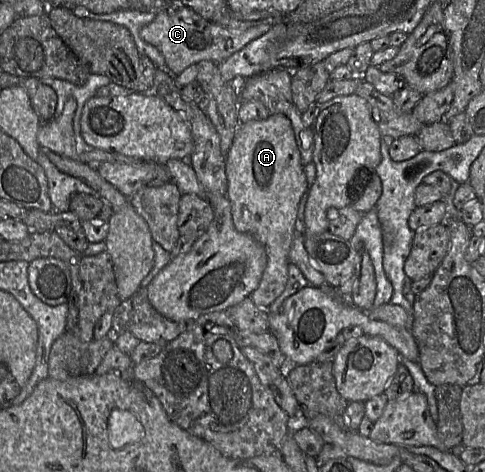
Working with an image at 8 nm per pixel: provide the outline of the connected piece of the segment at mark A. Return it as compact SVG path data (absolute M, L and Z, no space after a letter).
M270 114L264 120L240 123L225 158L225 173L228 182L226 196L231 205L236 230L255 238L263 245L267 254L267 264L259 286L250 295L258 308L267 309L286 287L290 264L289 252L296 235L298 206L302 195L309 189L291 121L283 114Z

